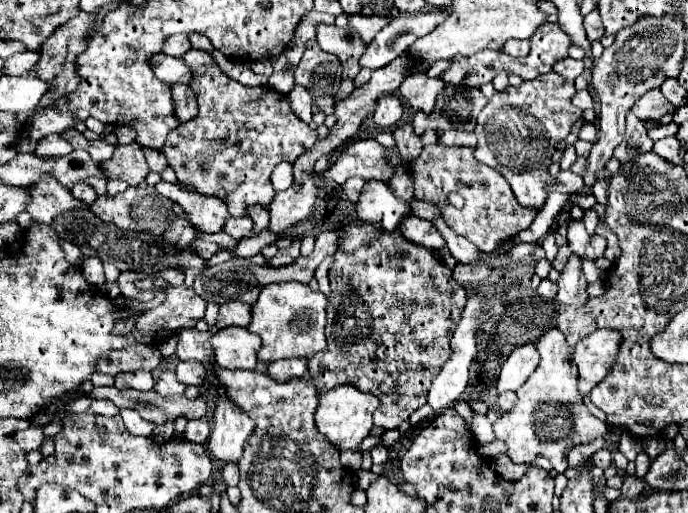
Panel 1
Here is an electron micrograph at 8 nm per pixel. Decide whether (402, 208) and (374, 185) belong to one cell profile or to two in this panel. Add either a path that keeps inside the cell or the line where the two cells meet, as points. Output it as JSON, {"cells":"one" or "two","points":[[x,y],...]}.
{"cells":"one","points":[[388,200]]}

